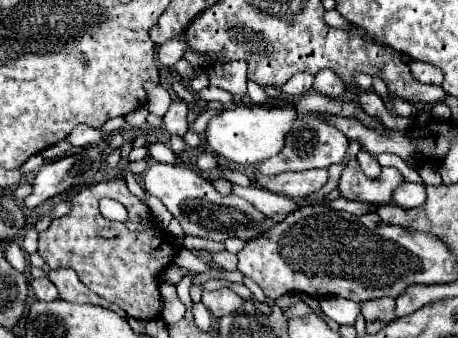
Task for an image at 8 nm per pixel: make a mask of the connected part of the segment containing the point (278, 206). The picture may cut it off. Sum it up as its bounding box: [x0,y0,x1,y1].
[232,185,298,221]

